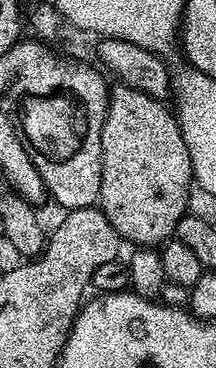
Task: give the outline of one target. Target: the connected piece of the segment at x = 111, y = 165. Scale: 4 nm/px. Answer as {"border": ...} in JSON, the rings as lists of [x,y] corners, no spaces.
{"border":[[[122,84],[110,87],[107,99],[107,115],[101,128],[101,192],[98,207],[110,220],[124,243],[135,242],[139,248],[155,248],[166,243],[174,235],[175,225],[188,213],[187,193],[193,190],[191,157],[189,148],[181,136],[178,117],[163,107],[158,98],[149,96],[137,88]]]}

